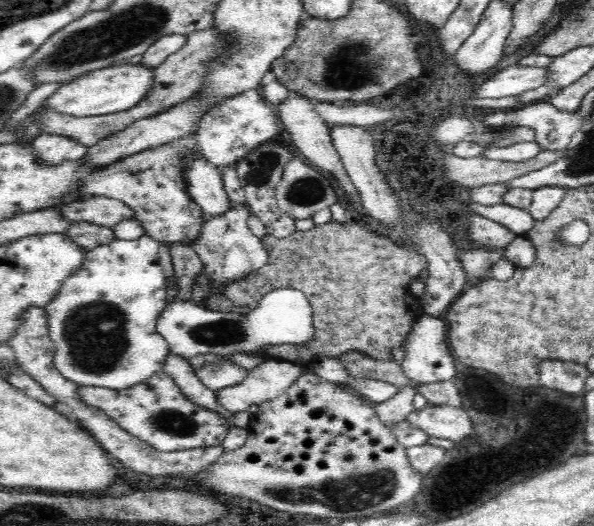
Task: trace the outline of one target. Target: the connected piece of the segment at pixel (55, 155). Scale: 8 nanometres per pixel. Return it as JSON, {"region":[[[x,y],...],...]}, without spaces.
{"region":[[[42,133],[33,140],[33,153],[41,165],[56,166],[64,161],[81,160],[87,154],[87,147],[64,135]]]}

